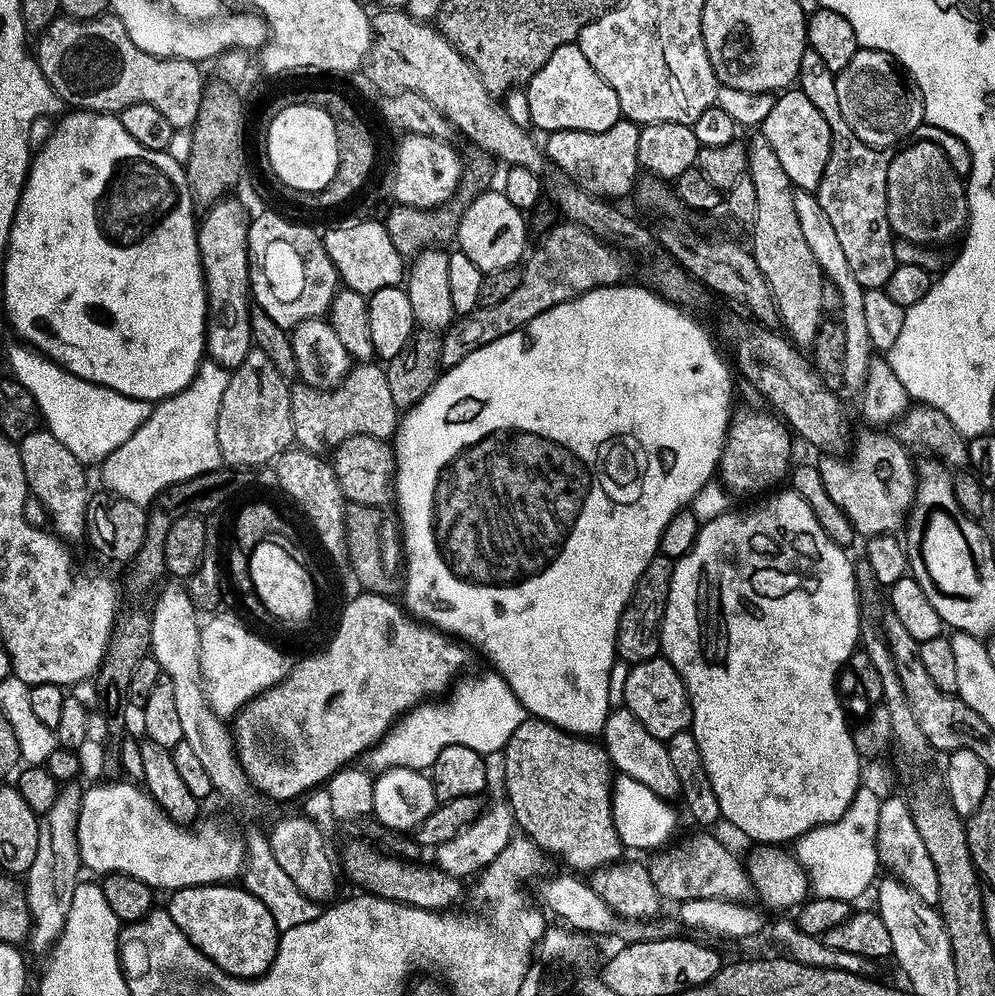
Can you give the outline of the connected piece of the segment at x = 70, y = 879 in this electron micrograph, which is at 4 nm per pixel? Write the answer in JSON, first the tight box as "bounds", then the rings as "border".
{"bounds":[26,786,85,957],"border":[[[80,786],[61,787],[58,802],[54,810],[40,821],[40,841],[38,859],[28,871],[26,891],[28,905],[32,911],[32,934],[30,949],[36,956],[47,957],[56,947],[67,924],[70,908],[73,905],[75,891],[82,883],[82,863],[79,846],[80,807],[83,806],[85,789]]]}

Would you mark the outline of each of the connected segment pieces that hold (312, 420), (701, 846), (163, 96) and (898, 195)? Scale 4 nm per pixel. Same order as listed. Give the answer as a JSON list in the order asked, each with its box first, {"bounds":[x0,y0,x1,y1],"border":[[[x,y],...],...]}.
[{"bounds":[292,362,402,454],"border":[[[364,362],[353,367],[335,391],[309,388],[303,382],[297,385],[292,388],[292,417],[296,444],[303,451],[332,454],[355,436],[388,442],[397,435],[402,416],[390,394],[387,371],[379,363]]]},{"bounds":[650,830,754,906],"border":[[[704,830],[699,834],[697,840],[681,848],[669,846],[651,857],[650,869],[660,899],[664,902],[673,900],[676,906],[703,900],[729,900],[735,904],[751,901],[754,889],[745,861],[740,861],[718,837],[712,836],[716,834],[711,831]]]},{"bounds":[34,14,206,130],"border":[[[105,14],[96,20],[61,18],[54,21],[39,40],[40,45],[37,48],[35,45],[34,55],[40,64],[42,74],[61,101],[67,107],[69,104],[69,109],[119,114],[130,106],[154,106],[162,110],[164,117],[170,121],[170,126],[178,130],[194,128],[206,91],[204,76],[200,73],[201,65],[179,59],[160,60],[157,56],[146,54],[146,50],[138,50],[138,46],[130,42],[126,26],[122,26],[115,14]]]},{"bounds":[888,140,970,250],"border":[[[919,140],[901,147],[895,153],[897,156],[891,157],[888,165],[888,221],[893,233],[903,243],[940,250],[943,244],[952,244],[965,235],[970,223],[968,190],[962,176],[960,180],[956,173],[951,158],[934,141]]]}]

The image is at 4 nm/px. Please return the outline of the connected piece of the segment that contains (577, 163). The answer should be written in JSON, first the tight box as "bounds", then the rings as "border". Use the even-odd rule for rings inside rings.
{"bounds":[546,119,642,196],"border":[[[621,119],[620,123],[605,132],[553,132],[547,137],[546,155],[563,175],[578,177],[581,185],[600,184],[604,192],[624,196],[627,192],[637,191],[642,176],[639,162],[640,131],[632,121]]]}

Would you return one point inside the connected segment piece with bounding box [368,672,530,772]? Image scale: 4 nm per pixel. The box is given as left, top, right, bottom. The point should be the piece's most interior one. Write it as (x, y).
(482, 714)

